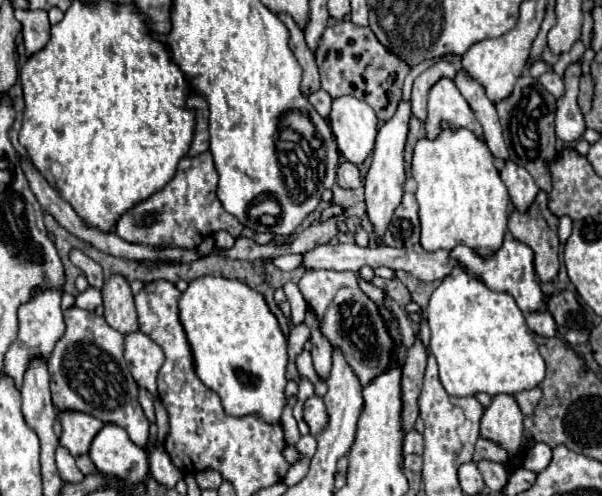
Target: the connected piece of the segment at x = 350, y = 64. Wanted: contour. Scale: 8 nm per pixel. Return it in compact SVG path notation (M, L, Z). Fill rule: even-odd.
M349 20L329 26L319 42L315 58L321 74L321 88L329 92L331 98L351 94L357 100L367 102L379 120L389 120L395 114L409 68L397 56L391 56L391 52L375 40L375 34L369 28L359 28Z

